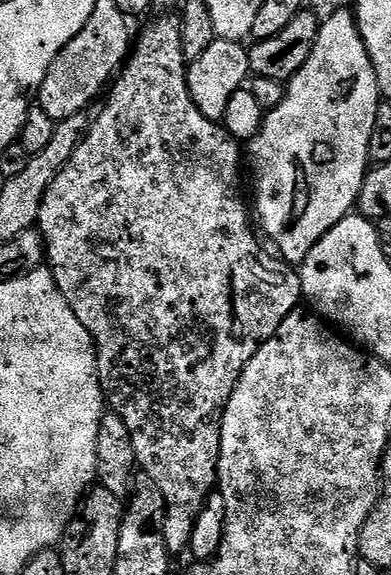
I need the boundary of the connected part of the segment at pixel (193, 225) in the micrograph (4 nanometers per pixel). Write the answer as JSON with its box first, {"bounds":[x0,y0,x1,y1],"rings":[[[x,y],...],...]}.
{"bounds":[37,16,303,556],"rings":[[[165,16],[155,21],[142,34],[140,40],[138,37],[133,53],[124,61],[117,77],[110,83],[106,98],[107,107],[93,118],[73,156],[69,156],[65,168],[61,168],[59,175],[49,184],[41,200],[37,229],[43,235],[46,265],[55,277],[61,296],[65,296],[77,320],[85,324],[89,336],[95,341],[95,355],[99,361],[99,387],[103,389],[104,399],[113,413],[125,420],[138,469],[147,474],[149,480],[157,484],[157,488],[161,488],[161,496],[167,505],[167,514],[163,517],[165,544],[173,556],[179,556],[182,550],[184,553],[190,547],[197,516],[205,500],[217,486],[225,408],[249,360],[253,360],[256,352],[277,332],[279,325],[300,305],[303,285],[298,269],[292,263],[283,261],[259,243],[260,235],[253,225],[253,214],[248,203],[246,206],[241,199],[235,198],[235,193],[239,190],[240,143],[234,134],[230,134],[220,123],[209,120],[197,108],[197,104],[193,104],[193,96],[187,83],[187,66],[183,57],[178,17]]]}

